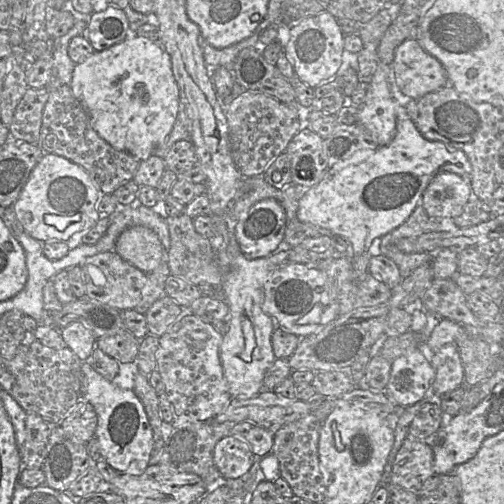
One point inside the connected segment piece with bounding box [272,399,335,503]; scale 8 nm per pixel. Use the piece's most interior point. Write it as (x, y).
(296, 444)

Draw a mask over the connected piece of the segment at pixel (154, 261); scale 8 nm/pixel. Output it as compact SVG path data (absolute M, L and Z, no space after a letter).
M142 225L125 229L117 238L115 251L146 274L160 265L163 256L163 246L158 235Z

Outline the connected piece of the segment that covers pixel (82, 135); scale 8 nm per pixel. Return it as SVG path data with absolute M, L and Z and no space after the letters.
M70 85L58 86L48 93L42 116L41 148L43 155L57 154L81 166L100 194L112 194L119 186L132 180L140 162L131 154L112 147L97 134Z

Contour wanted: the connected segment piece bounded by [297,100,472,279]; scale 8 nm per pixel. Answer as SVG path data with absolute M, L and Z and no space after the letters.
M395 101L396 133L392 141L388 145L378 146L372 155L360 163L349 166L336 165L328 169L324 178L318 184L306 188L299 200L297 217L301 222L326 229L351 243L353 247L351 263L358 279L364 279L369 273L372 242L382 239L409 218L414 209L422 204L425 189L439 172L455 173L468 180L472 172L471 164L463 151L449 149L442 142L426 139L409 117L406 107Z

